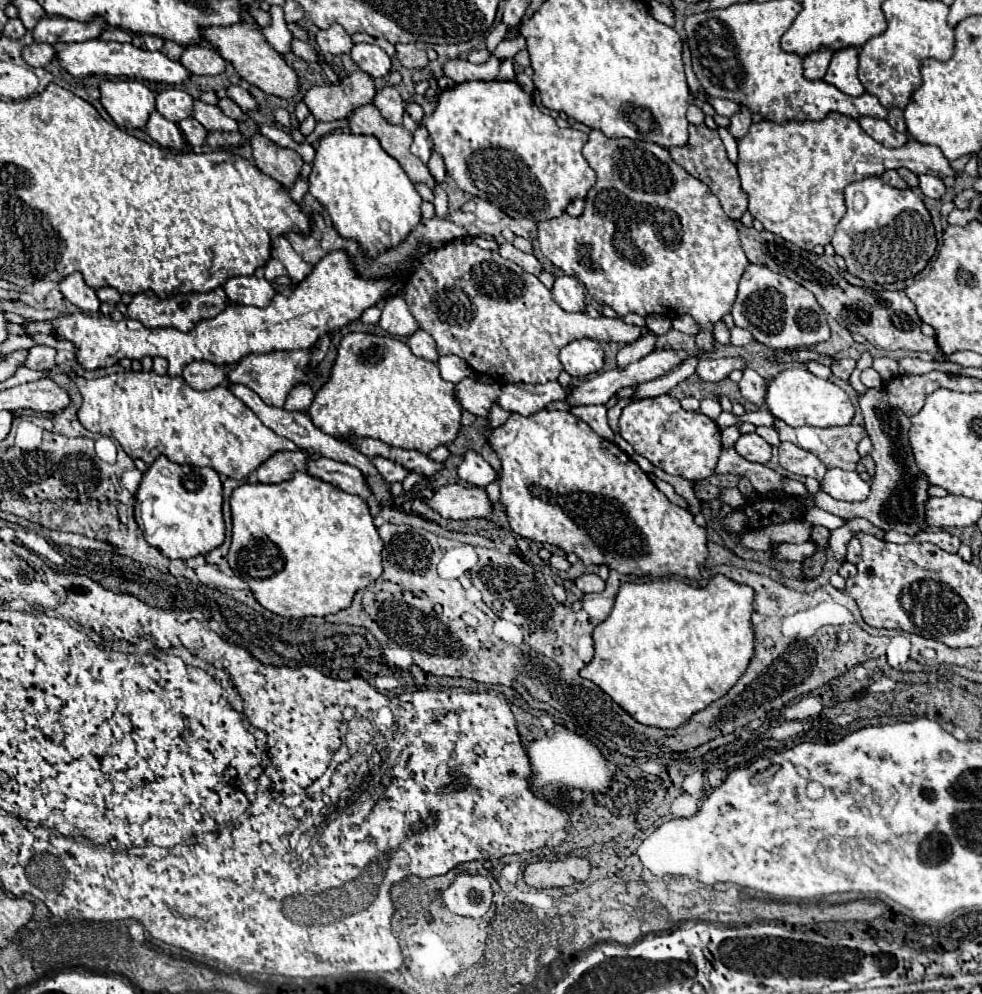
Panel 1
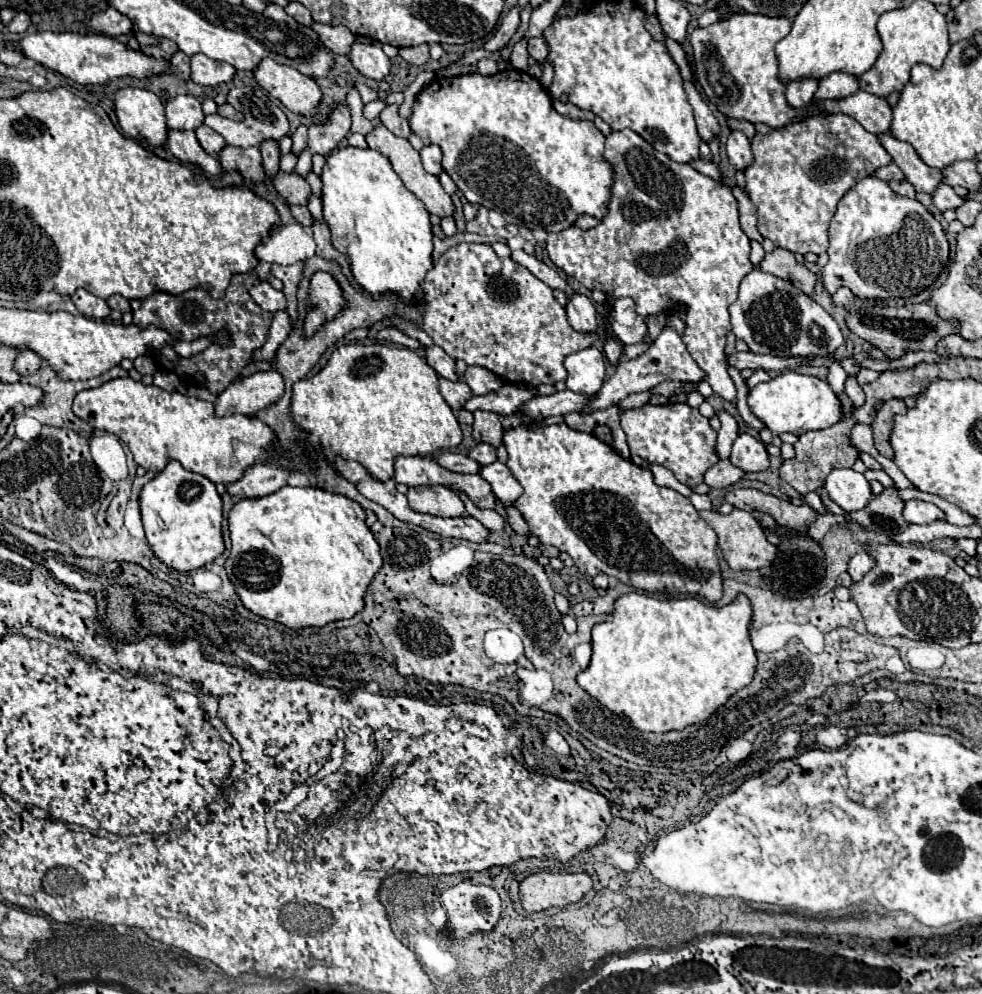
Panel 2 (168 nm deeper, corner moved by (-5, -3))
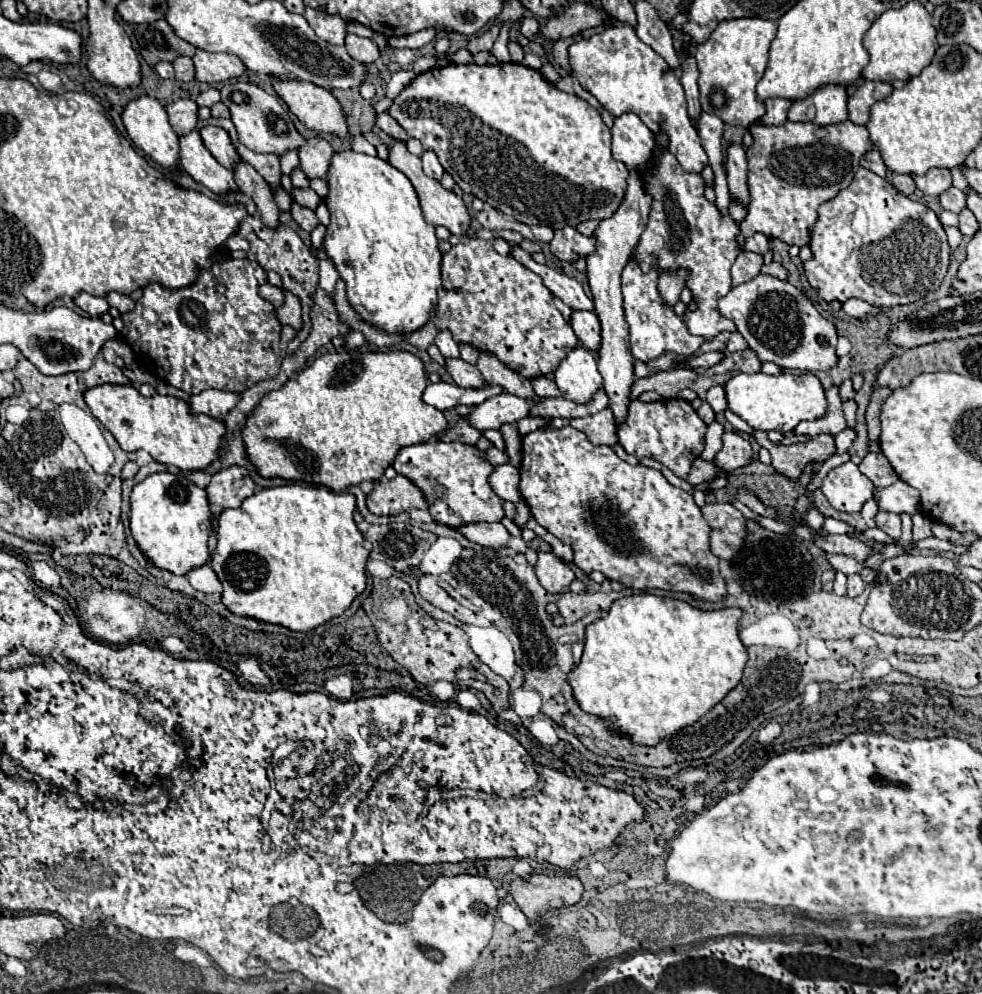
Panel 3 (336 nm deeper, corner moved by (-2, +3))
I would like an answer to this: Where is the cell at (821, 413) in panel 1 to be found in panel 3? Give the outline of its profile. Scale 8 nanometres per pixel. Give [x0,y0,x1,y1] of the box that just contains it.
[724,372,826,432]

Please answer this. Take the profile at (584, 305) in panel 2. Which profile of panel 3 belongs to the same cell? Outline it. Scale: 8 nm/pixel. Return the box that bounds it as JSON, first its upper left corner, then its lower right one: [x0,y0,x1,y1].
[570,312,602,352]

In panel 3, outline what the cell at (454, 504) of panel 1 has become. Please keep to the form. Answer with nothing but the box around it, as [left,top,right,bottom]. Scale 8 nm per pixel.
[366,476,428,516]

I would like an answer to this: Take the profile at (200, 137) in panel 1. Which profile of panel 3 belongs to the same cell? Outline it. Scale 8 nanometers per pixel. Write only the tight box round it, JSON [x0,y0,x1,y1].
[200,124,242,170]

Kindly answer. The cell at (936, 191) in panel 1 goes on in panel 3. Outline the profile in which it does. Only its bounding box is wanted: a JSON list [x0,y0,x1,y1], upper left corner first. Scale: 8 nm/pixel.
[940,186,966,214]

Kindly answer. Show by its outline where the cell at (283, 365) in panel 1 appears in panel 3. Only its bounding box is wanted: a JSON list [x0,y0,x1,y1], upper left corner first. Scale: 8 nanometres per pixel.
[188,390,240,420]

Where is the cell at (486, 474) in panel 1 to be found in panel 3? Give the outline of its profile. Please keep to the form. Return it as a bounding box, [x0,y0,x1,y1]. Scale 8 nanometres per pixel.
[490,464,522,502]

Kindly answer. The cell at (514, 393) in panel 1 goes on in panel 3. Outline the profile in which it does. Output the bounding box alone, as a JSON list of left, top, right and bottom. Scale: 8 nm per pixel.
[422,382,500,410]

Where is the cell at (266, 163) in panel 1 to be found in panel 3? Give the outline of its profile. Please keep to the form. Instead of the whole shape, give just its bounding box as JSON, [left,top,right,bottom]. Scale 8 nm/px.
[294,188,320,210]

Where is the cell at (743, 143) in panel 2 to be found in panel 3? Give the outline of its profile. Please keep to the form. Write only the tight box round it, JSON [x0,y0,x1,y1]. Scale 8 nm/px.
[726,144,750,206]

